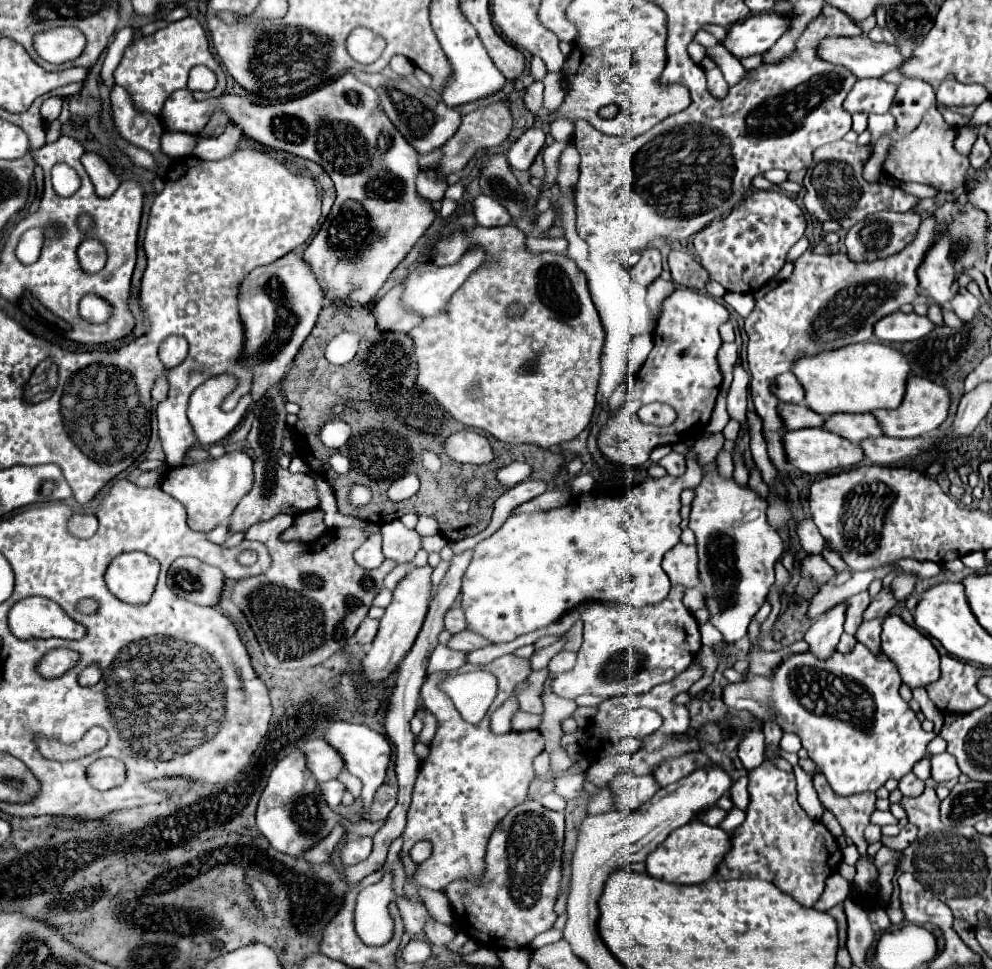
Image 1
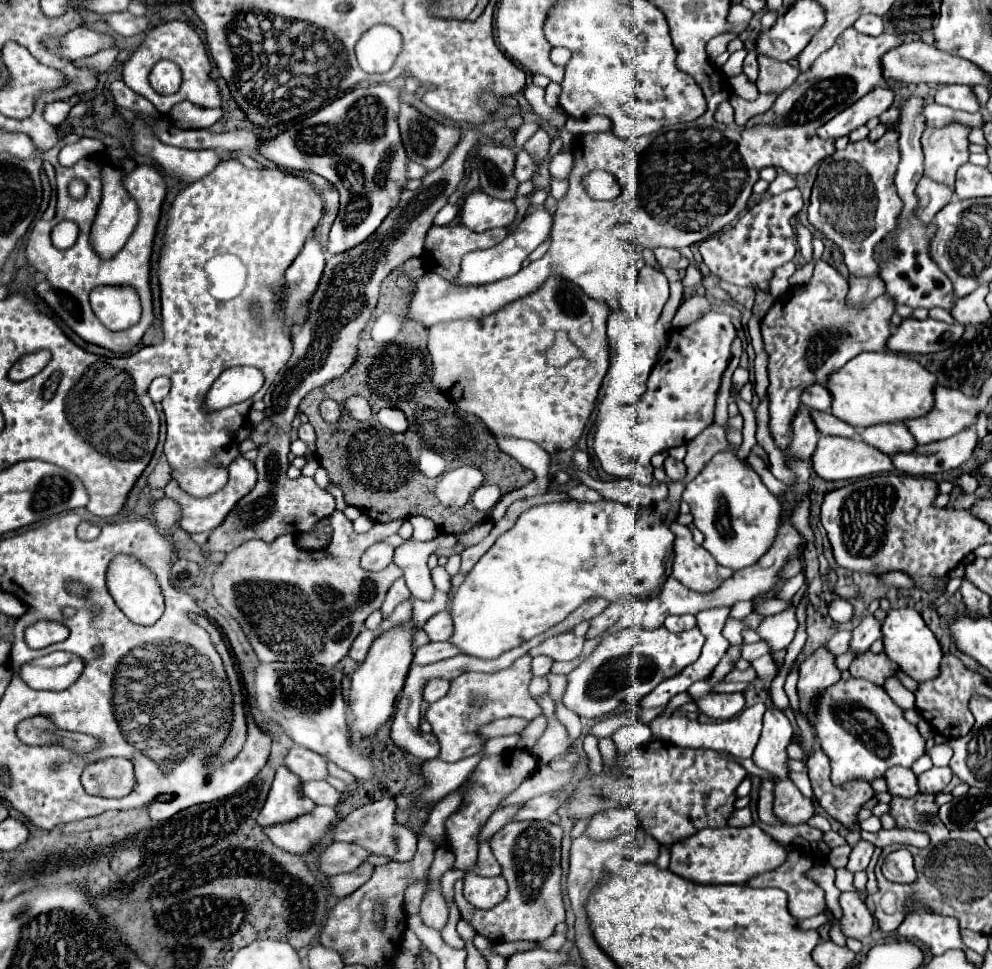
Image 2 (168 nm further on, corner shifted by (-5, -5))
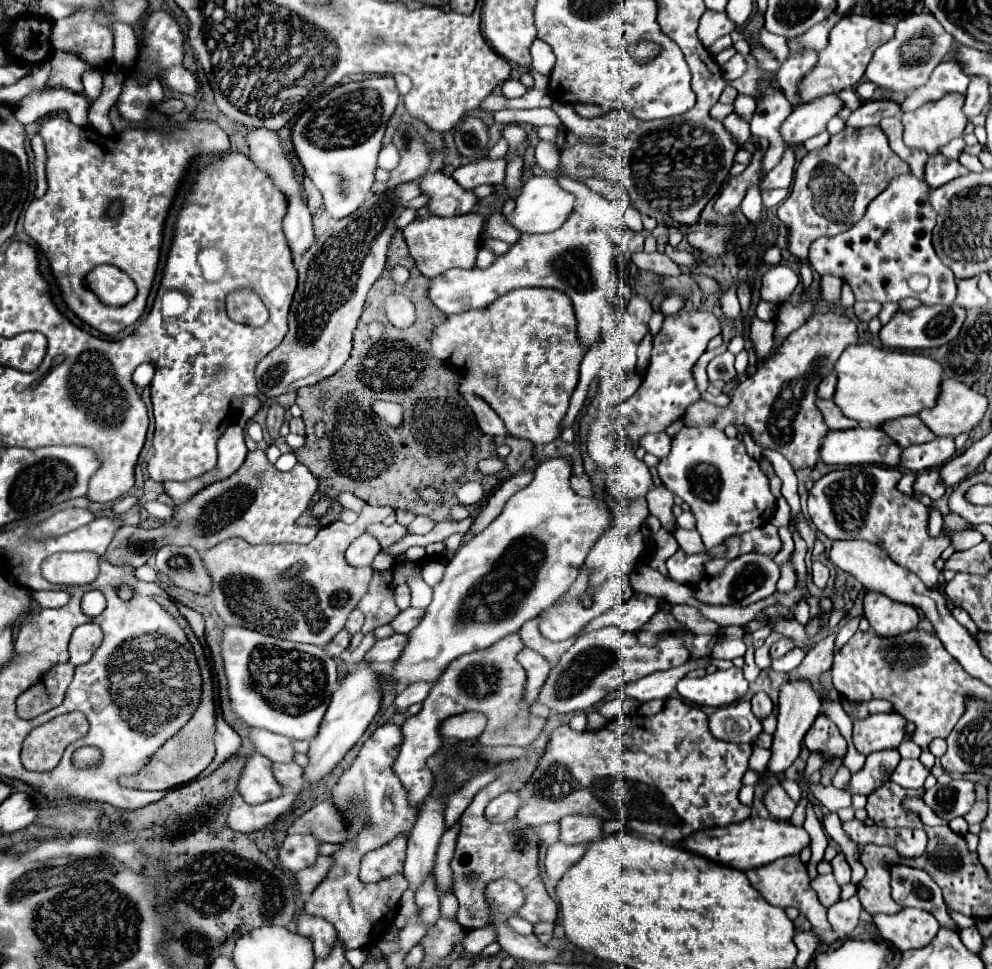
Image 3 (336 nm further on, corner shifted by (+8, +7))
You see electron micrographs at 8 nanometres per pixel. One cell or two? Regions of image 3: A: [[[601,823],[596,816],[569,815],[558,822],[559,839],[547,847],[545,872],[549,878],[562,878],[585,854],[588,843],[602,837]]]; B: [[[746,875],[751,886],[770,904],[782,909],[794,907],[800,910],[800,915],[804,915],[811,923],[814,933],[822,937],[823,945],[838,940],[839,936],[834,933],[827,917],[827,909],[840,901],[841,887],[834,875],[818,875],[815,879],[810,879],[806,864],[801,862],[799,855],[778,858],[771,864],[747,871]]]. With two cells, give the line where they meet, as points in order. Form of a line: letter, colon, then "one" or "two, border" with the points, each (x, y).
A: two, border (558, 841), (560, 840), (568, 844), (587, 844)
B: two, border (810, 879), (810, 887), (816, 894), (818, 901), (826, 909)

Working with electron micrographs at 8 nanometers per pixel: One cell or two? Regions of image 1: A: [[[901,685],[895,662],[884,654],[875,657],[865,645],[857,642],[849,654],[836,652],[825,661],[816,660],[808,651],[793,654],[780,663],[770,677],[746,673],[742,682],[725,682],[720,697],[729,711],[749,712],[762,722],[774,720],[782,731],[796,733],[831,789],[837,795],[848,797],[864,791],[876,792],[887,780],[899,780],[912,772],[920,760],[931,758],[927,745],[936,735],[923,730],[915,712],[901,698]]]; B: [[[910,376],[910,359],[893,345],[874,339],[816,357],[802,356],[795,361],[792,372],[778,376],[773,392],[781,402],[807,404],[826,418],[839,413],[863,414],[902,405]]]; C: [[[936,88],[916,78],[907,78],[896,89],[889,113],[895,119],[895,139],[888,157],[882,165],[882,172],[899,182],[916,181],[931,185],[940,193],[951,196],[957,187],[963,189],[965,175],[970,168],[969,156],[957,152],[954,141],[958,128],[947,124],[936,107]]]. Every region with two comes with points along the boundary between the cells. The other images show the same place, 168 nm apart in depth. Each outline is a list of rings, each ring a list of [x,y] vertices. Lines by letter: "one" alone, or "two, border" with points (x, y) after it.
A: one
B: two, border (793, 372), (805, 389), (806, 403)
C: two, border (933, 106), (924, 113), (923, 118), (913, 131), (895, 139)

